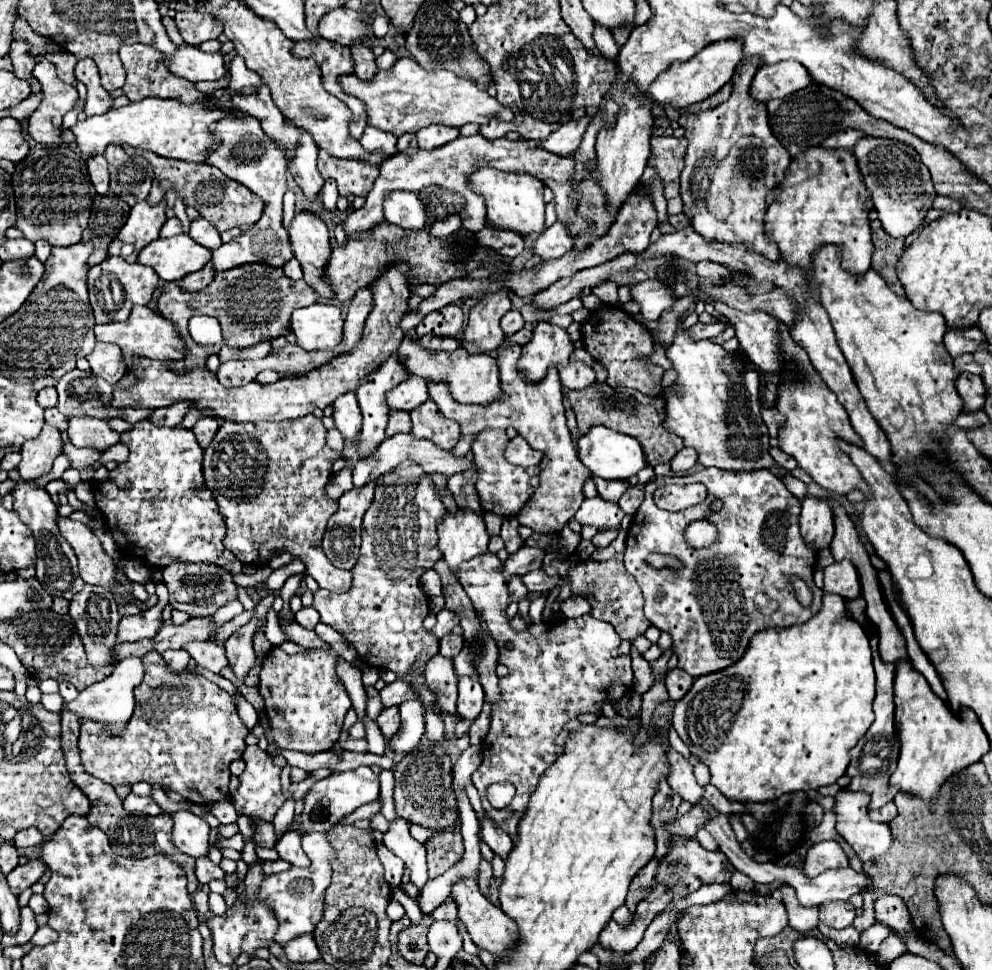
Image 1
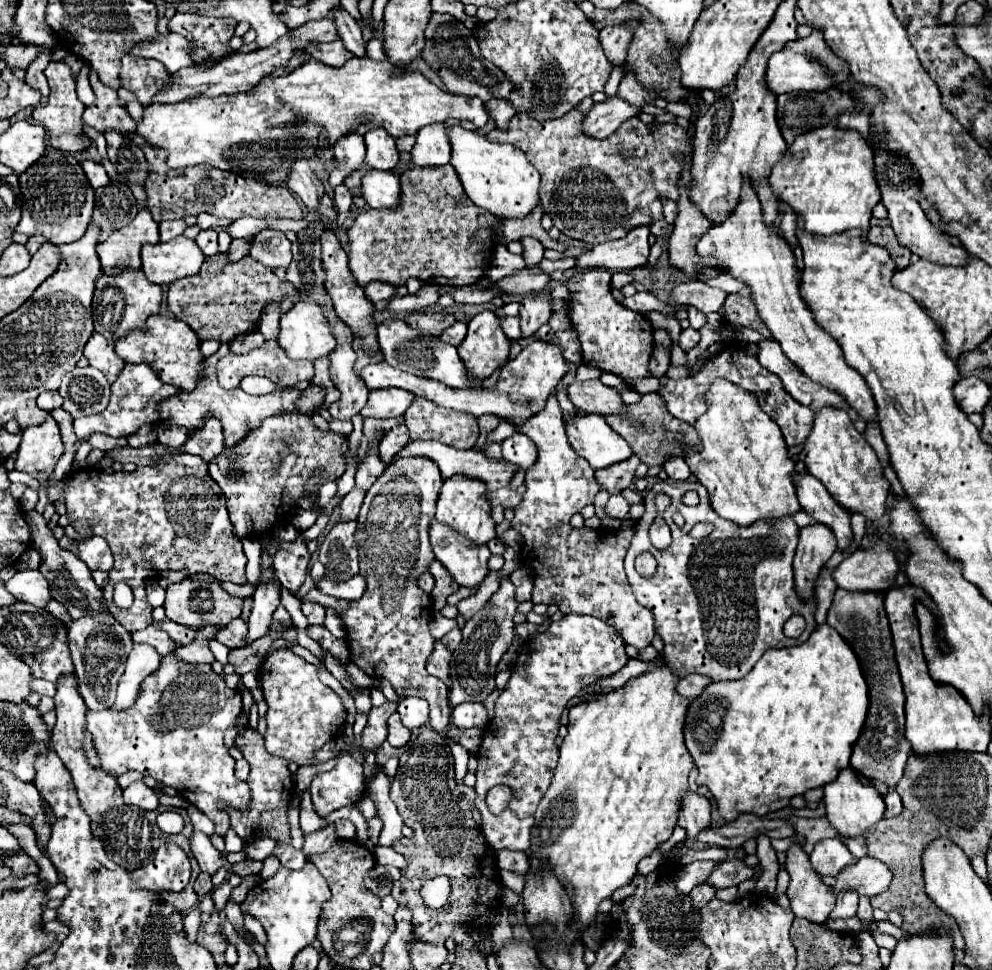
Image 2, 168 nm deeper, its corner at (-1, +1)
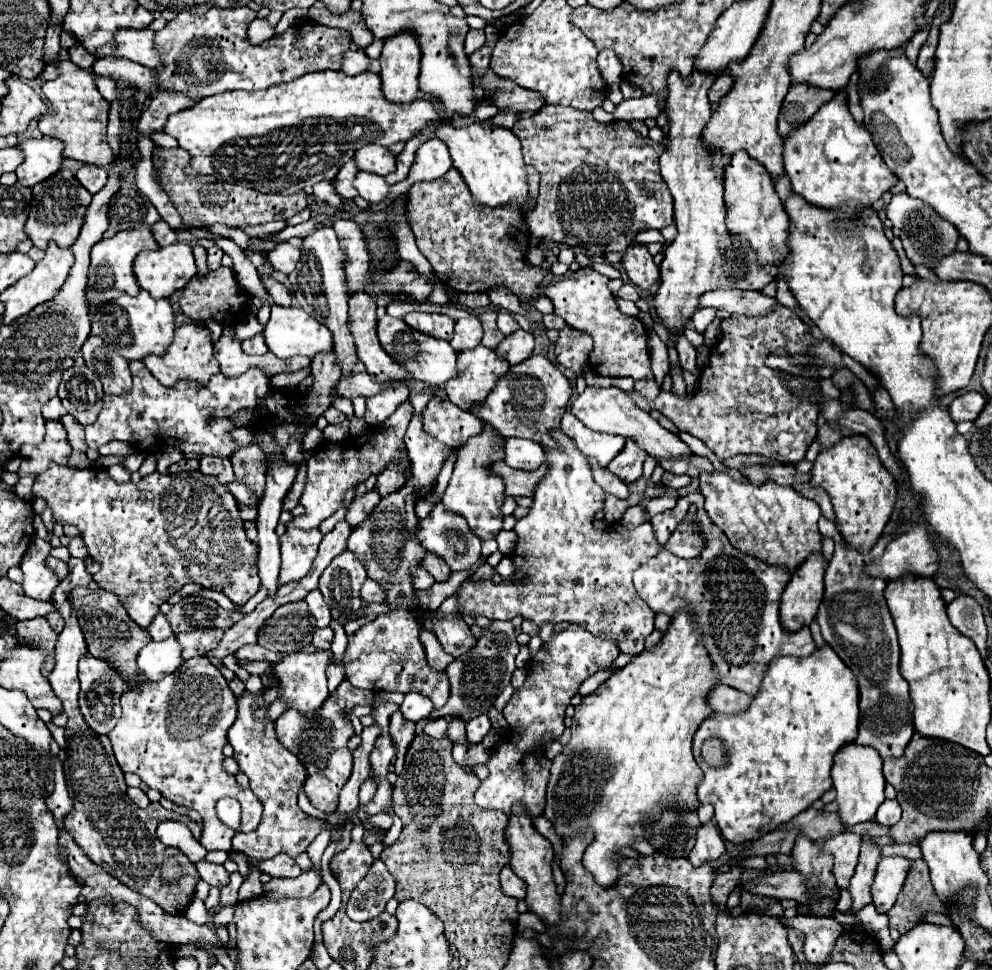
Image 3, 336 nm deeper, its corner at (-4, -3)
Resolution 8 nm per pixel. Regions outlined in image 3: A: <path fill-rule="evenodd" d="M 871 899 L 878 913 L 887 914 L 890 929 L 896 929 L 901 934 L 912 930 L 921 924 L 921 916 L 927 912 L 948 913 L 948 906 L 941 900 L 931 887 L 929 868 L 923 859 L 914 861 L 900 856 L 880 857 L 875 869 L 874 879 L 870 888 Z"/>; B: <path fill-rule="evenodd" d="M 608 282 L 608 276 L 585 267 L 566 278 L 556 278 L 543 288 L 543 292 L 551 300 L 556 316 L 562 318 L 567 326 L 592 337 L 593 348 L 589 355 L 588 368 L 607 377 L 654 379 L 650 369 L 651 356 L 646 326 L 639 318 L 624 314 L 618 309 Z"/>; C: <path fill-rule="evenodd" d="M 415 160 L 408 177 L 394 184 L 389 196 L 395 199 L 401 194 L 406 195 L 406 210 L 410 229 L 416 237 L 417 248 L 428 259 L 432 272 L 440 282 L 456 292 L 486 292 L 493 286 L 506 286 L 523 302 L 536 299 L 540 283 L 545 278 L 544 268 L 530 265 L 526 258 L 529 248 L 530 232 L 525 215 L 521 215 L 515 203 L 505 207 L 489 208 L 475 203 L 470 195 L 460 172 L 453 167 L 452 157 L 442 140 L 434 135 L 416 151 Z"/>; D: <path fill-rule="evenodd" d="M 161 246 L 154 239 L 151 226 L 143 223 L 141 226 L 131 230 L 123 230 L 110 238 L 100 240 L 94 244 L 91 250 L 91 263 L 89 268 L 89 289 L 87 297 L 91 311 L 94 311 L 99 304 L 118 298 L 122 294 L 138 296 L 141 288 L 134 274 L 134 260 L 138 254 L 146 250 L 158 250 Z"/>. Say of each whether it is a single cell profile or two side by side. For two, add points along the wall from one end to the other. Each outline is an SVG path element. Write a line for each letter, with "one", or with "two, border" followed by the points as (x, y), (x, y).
A: two, border (911, 861), (899, 894), (885, 913)
B: one
C: two, border (452, 167), (435, 179), (417, 181), (406, 192), (406, 195)
D: one

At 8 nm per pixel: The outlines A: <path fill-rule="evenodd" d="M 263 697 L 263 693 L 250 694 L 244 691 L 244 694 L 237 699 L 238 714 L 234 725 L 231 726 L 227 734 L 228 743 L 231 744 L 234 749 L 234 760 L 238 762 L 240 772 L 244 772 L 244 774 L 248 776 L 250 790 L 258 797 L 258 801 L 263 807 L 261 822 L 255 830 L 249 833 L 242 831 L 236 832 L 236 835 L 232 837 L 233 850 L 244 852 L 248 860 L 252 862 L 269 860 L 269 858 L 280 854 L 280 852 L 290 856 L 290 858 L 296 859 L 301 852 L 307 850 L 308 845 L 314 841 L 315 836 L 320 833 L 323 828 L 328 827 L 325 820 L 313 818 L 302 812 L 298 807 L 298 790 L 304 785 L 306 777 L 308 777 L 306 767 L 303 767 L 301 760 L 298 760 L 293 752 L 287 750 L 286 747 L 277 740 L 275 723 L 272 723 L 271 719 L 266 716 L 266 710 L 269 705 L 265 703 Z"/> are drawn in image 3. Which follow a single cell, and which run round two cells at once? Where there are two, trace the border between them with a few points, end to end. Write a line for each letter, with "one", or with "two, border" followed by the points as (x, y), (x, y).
A: one

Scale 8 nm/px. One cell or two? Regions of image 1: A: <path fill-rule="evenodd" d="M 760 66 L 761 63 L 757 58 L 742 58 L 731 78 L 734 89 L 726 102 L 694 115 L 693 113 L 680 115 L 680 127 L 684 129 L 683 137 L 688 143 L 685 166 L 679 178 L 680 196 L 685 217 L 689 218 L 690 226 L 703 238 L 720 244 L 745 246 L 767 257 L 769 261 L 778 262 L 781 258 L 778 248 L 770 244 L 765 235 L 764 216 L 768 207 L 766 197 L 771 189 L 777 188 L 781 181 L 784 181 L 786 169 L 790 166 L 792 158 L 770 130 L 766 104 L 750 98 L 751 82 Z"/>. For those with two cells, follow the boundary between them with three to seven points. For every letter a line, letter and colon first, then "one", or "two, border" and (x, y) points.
A: one

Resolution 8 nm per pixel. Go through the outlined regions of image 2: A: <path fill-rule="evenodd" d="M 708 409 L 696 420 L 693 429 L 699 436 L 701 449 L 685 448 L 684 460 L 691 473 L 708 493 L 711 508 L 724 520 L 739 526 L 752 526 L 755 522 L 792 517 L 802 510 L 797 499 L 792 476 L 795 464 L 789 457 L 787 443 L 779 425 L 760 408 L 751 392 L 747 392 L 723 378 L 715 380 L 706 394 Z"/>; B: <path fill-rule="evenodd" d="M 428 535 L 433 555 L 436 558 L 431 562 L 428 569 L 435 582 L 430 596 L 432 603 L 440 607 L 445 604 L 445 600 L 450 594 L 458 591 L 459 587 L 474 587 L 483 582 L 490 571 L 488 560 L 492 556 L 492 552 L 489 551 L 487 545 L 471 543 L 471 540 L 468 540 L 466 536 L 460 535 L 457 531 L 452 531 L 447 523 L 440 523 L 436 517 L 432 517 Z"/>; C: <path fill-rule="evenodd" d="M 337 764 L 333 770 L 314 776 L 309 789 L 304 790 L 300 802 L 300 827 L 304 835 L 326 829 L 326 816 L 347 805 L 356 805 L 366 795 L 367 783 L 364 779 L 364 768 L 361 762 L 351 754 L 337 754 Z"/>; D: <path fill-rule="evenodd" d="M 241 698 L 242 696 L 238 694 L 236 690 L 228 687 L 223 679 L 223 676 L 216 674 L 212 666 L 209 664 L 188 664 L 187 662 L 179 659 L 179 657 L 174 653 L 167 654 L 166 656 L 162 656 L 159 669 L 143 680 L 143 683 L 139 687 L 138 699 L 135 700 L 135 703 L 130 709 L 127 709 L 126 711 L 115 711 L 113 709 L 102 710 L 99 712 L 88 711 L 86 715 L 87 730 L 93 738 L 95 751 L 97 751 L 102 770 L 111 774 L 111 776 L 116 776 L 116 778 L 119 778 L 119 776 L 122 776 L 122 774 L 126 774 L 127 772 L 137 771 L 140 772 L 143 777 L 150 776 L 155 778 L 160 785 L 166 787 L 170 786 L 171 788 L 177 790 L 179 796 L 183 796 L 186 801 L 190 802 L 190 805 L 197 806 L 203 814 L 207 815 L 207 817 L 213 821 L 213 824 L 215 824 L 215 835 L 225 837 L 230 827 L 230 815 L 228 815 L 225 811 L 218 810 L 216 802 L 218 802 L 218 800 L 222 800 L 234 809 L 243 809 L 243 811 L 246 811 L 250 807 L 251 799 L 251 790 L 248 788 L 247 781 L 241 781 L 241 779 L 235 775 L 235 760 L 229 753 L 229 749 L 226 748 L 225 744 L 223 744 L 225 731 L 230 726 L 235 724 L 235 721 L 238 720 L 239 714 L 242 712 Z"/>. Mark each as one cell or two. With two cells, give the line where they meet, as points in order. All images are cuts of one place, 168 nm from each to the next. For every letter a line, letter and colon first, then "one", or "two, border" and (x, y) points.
A: one
B: two, border (436, 558), (449, 573), (460, 586)
C: two, border (308, 790), (312, 808), (323, 819)
D: one

